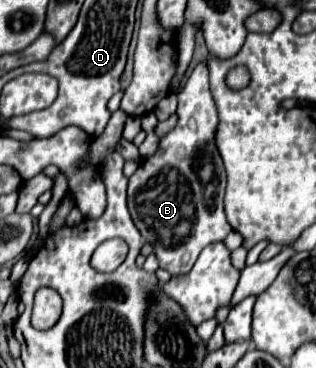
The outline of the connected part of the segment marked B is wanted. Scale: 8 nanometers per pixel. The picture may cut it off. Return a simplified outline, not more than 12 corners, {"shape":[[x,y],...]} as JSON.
{"shape":[[204,61],[176,127],[128,181],[160,267],[186,275],[232,231]]}

